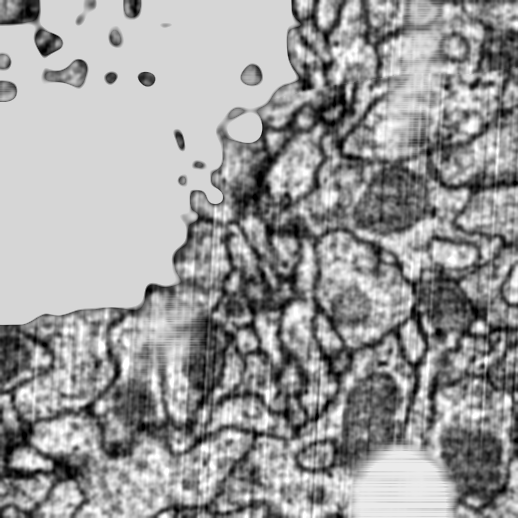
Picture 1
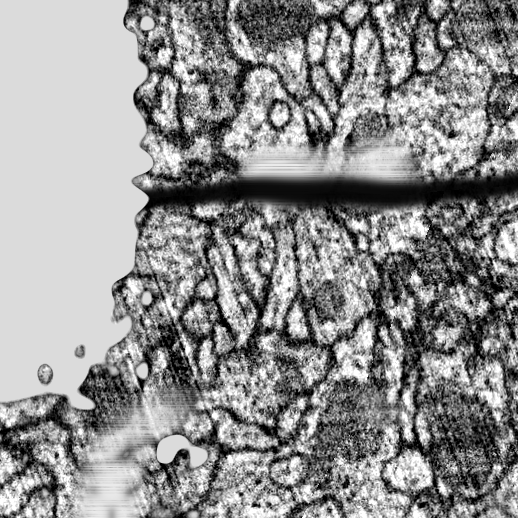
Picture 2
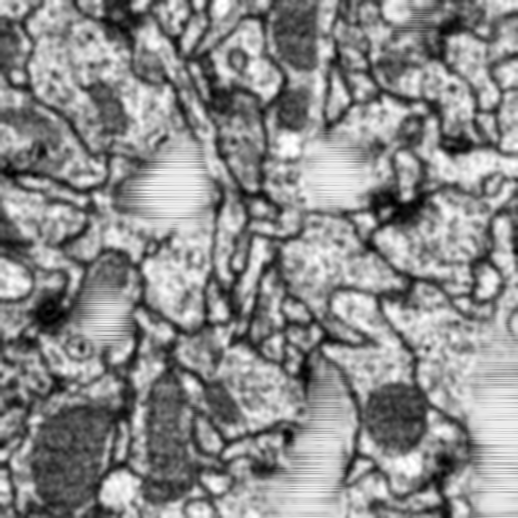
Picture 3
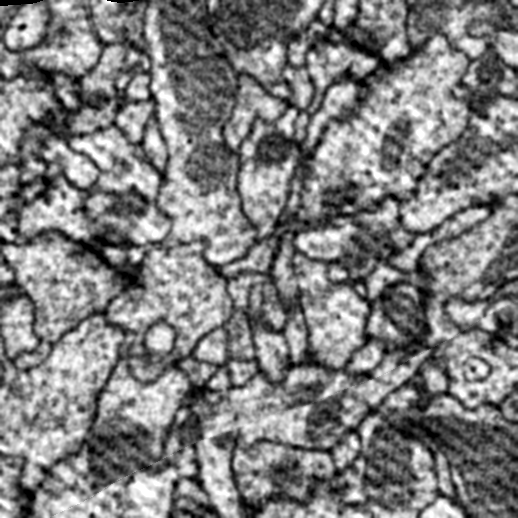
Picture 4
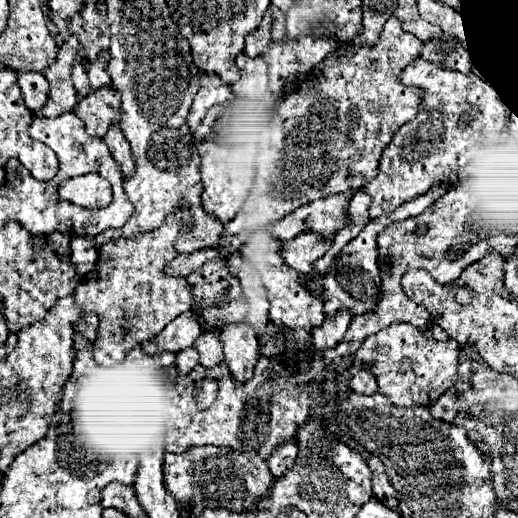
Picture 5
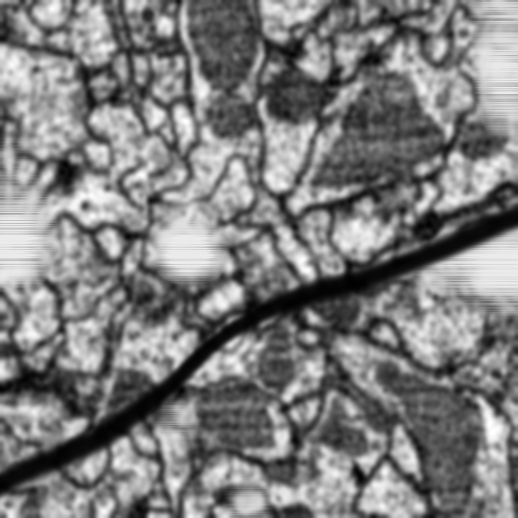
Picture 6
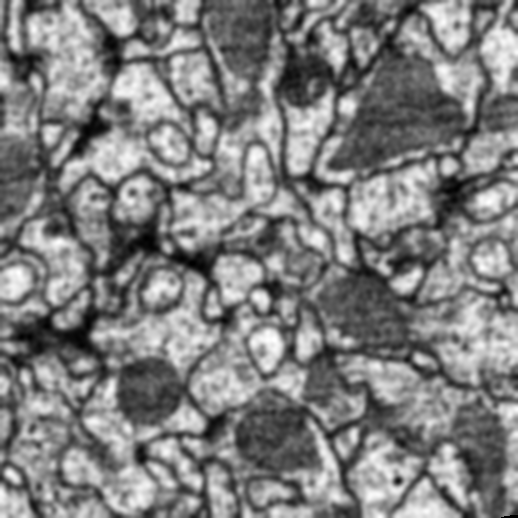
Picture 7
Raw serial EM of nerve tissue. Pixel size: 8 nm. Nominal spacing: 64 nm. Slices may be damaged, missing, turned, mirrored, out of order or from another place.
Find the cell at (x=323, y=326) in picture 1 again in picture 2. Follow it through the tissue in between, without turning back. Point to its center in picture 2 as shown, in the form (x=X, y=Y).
(x=298, y=328)

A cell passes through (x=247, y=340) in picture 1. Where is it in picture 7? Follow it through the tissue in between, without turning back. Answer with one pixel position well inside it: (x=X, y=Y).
(x=475, y=340)

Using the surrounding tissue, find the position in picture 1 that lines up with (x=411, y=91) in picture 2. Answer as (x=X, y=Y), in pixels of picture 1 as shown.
(x=402, y=46)

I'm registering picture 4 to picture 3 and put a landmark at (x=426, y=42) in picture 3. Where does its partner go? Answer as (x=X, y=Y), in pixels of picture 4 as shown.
(x=59, y=83)

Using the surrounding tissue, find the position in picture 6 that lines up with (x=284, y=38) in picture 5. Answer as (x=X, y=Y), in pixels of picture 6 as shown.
(x=353, y=15)

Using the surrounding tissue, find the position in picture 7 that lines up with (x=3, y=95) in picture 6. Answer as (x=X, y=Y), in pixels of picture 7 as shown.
(x=26, y=57)

